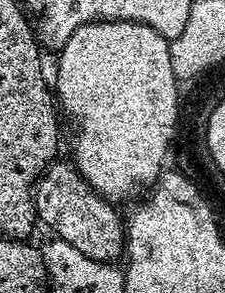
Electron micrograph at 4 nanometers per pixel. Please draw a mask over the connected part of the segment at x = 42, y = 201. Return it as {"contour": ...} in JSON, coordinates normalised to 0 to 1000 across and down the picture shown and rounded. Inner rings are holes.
{"contour":[[[249,549],[209,567],[160,618],[156,730],[169,758],[227,775],[227,802],[253,816],[307,823],[324,850],[360,850],[378,877],[413,877],[413,891],[511,898],[551,867],[564,840],[564,782],[551,737],[511,724],[516,696],[427,659],[360,590],[333,573],[329,553]]]}

